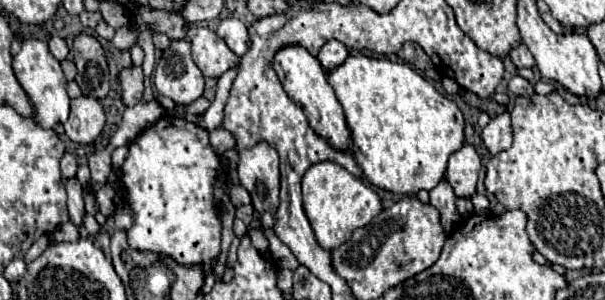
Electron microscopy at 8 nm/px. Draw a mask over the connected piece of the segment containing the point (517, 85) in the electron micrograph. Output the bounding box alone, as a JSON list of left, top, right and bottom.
[509,77,535,97]

